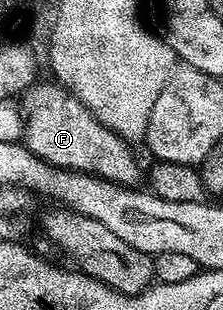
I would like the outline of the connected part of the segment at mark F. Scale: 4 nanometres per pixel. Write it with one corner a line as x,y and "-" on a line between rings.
51,83
52,85
40,84
33,84
25,89
22,94
22,100
24,100
24,105
22,104
22,116
24,118
24,136
22,141
23,144
27,145
29,151
41,157
46,163
56,165
59,169
70,169
73,173
88,173
123,187
139,186
137,184
140,181
140,165
136,162
135,155
132,154
133,146
127,141
123,141
114,131
107,129
63,85
59,83

